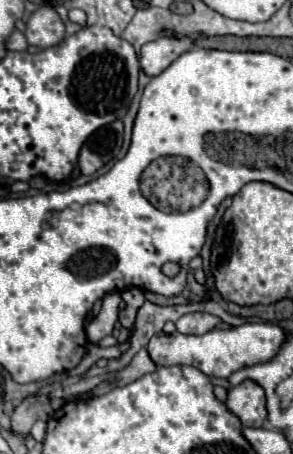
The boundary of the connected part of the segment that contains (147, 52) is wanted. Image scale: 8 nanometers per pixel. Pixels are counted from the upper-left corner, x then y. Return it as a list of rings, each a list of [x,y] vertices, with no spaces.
[[[162,36],[142,46],[140,64],[148,76],[156,76],[166,70],[180,54],[194,48],[192,36]]]

